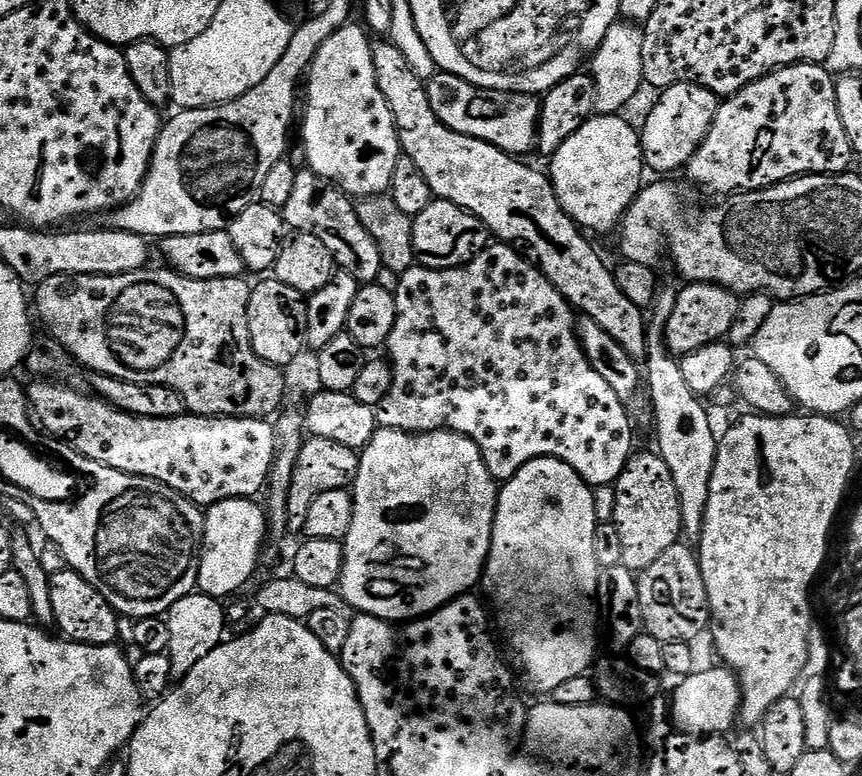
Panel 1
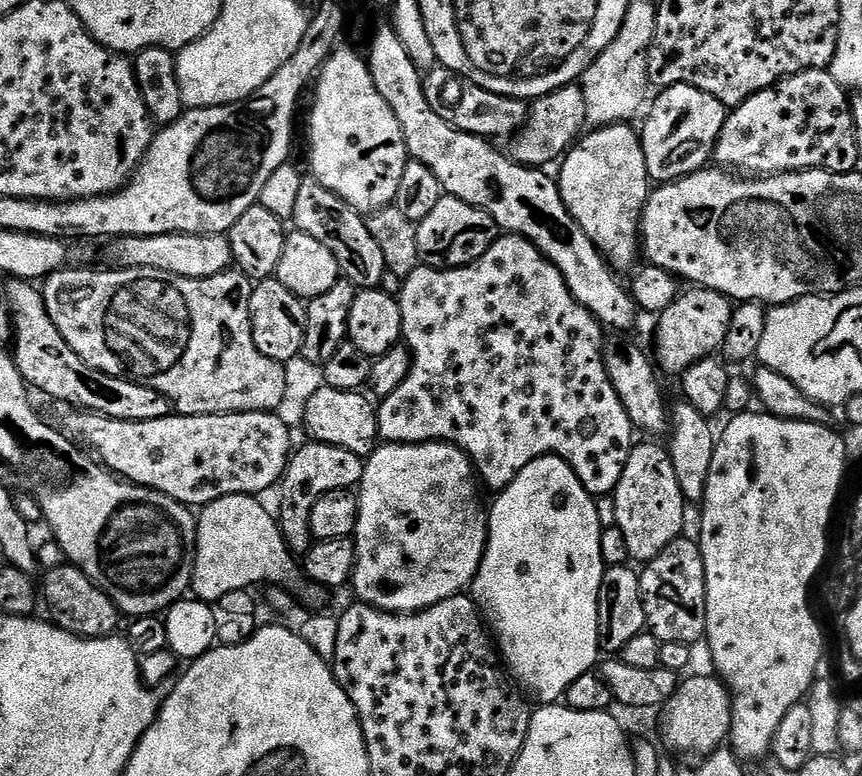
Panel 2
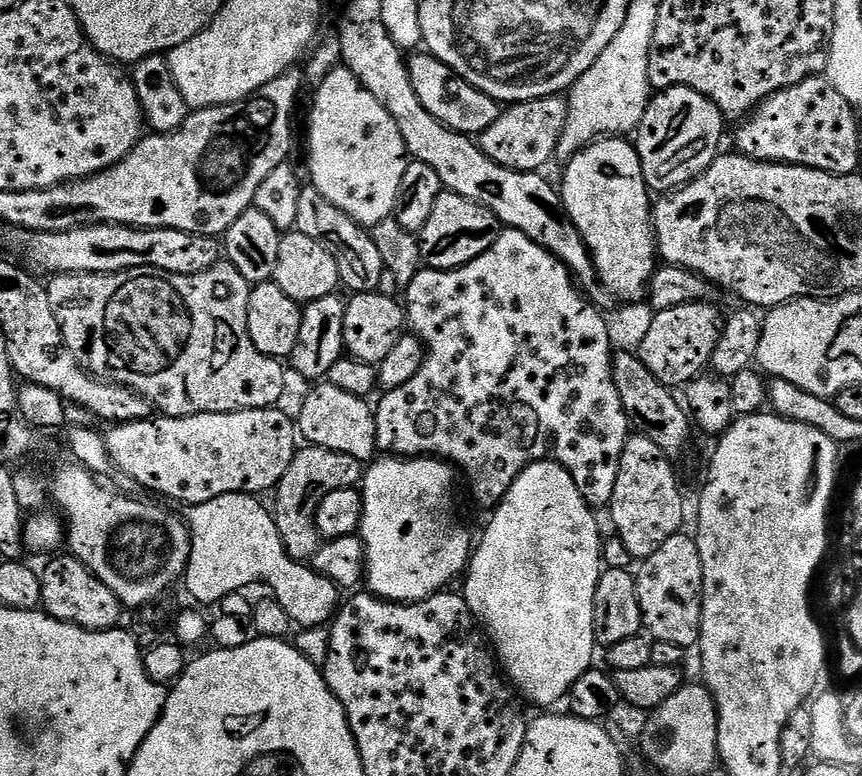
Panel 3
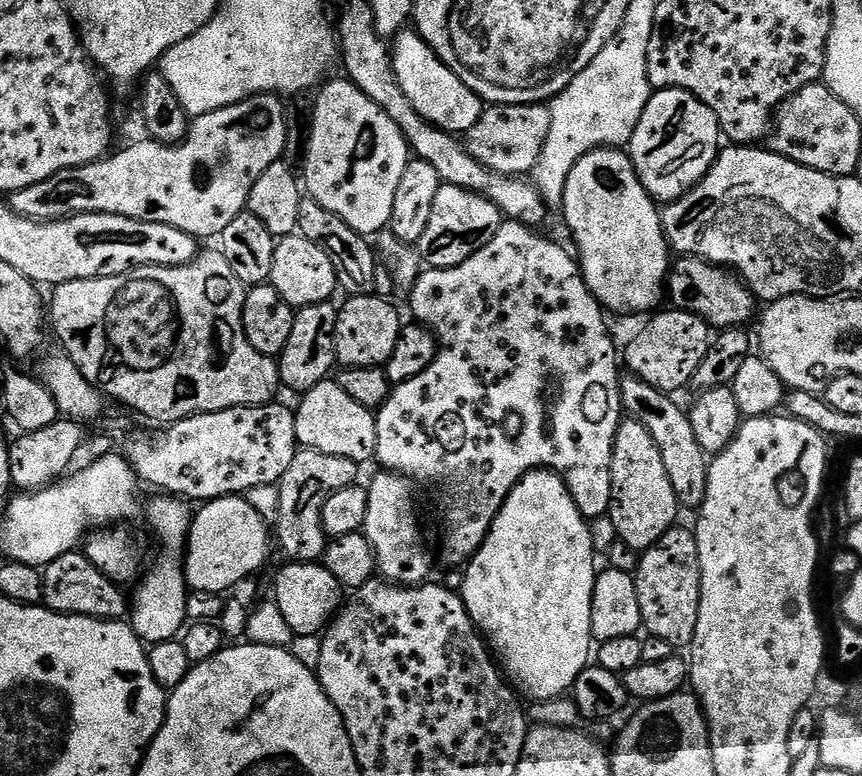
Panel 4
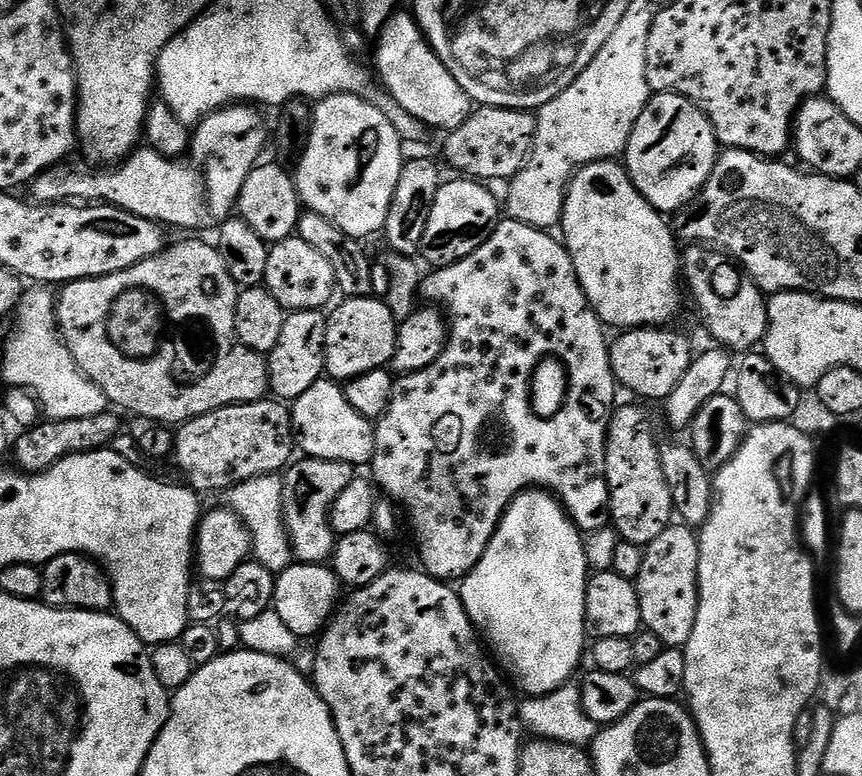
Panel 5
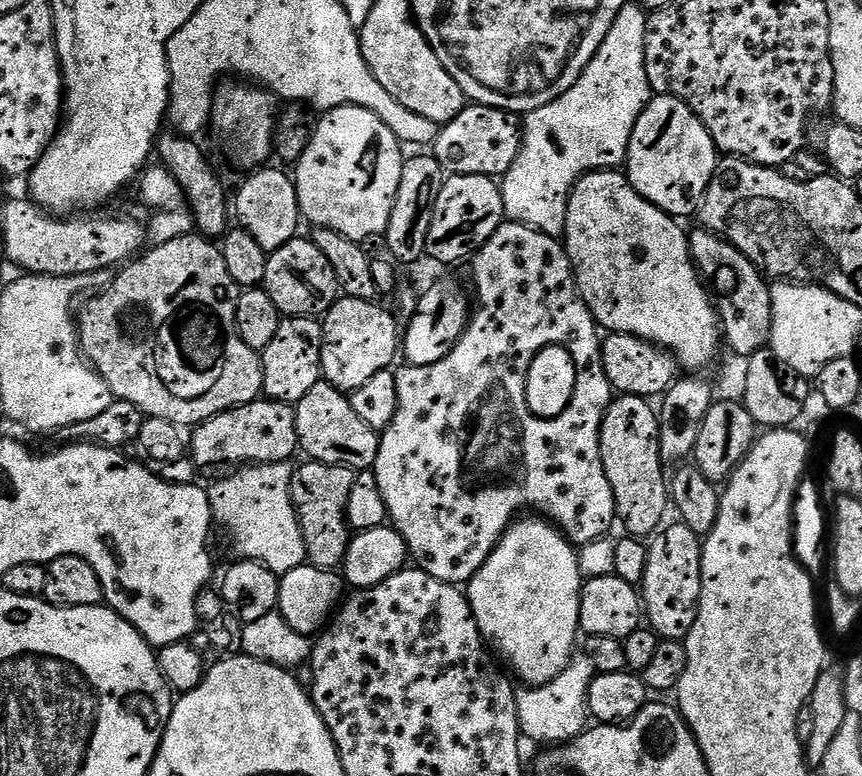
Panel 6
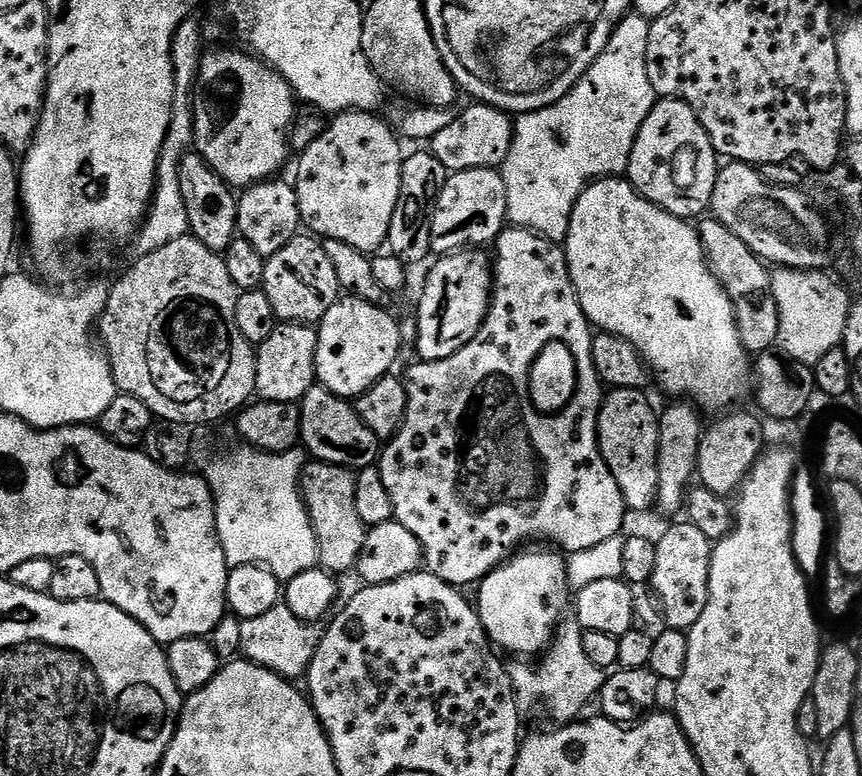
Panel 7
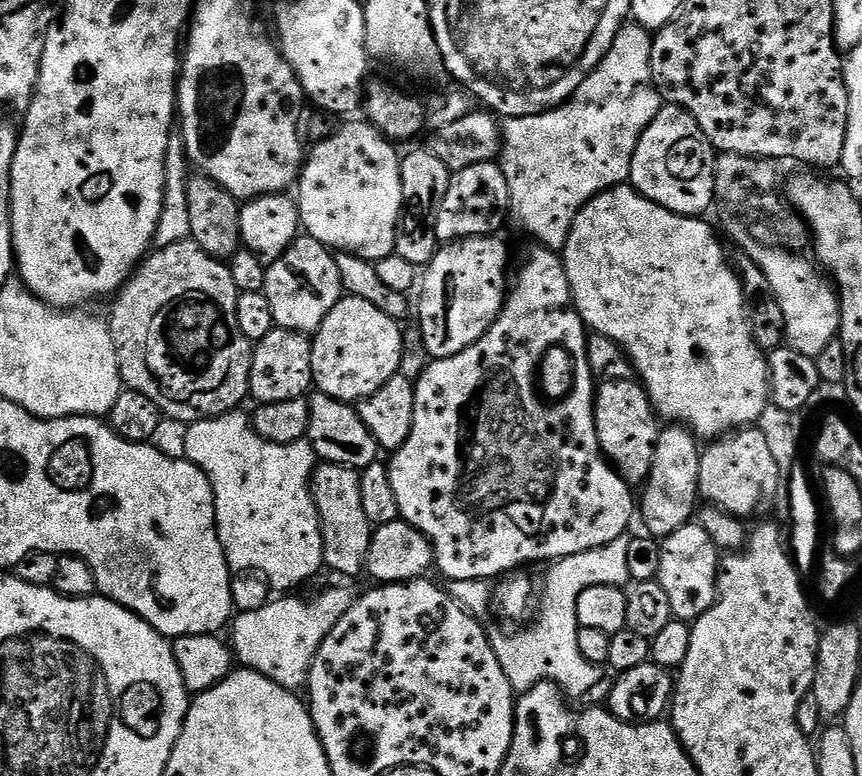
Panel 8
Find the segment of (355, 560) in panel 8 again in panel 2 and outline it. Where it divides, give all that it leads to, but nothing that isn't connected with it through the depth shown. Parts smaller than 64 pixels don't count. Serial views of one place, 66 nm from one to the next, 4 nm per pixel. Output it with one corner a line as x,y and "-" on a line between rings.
307,442
293,451
288,470
284,473
279,485
280,514
278,523
281,534
292,554
303,554
312,547
312,531
310,530
310,510
314,510
314,502
322,498
322,494
330,494
330,490
339,488
355,489
364,477
365,461
350,450
342,450
342,446

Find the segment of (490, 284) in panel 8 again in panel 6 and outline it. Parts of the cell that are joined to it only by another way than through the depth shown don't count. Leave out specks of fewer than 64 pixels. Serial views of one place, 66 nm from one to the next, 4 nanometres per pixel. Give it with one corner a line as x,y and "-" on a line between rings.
440,280
423,290
417,302
417,313
402,336
402,356
414,368
442,362
455,346
470,319
470,296
452,280

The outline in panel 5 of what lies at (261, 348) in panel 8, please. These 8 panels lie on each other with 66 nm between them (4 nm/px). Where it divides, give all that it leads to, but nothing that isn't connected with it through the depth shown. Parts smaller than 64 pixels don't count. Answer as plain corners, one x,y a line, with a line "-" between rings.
302,310
290,312
284,317
282,335
278,338
278,346
267,353
270,392
281,402
297,400
314,382
325,375
324,351
326,350
326,326
328,316
320,310

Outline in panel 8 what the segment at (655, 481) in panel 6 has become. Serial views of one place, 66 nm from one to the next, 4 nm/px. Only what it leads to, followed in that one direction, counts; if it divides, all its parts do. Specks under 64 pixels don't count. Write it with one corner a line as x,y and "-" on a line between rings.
635,379
601,383
596,389
594,426
604,459
629,486
643,485
650,474
654,450
662,431
661,421
643,384

